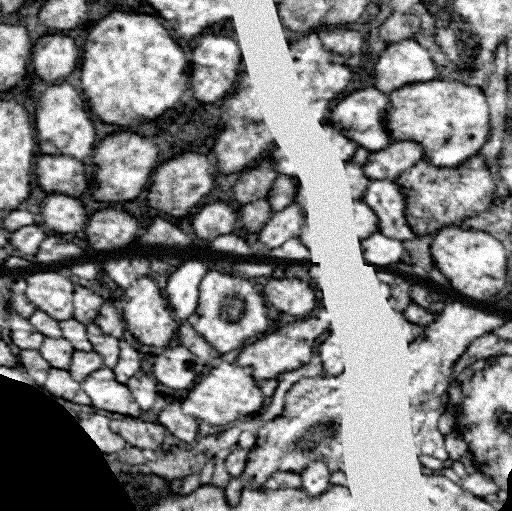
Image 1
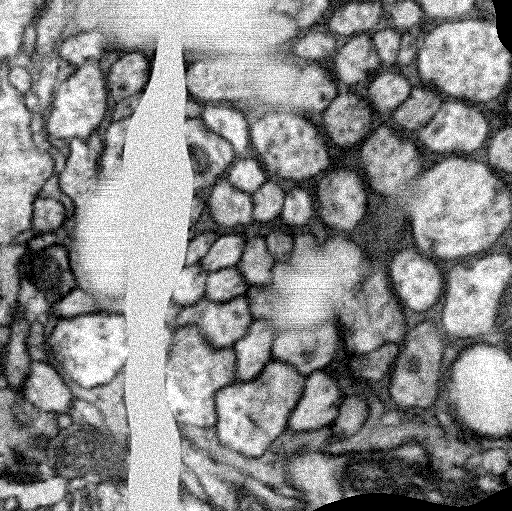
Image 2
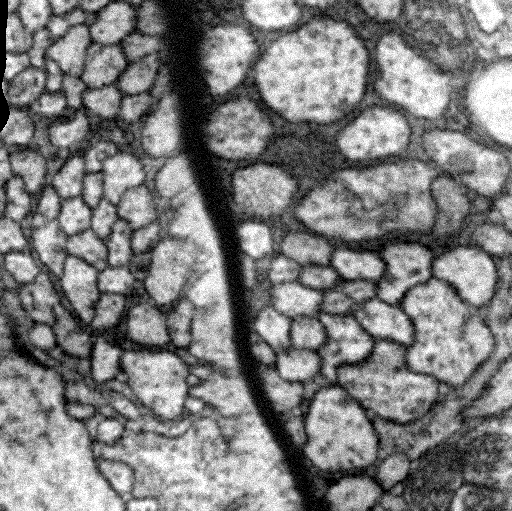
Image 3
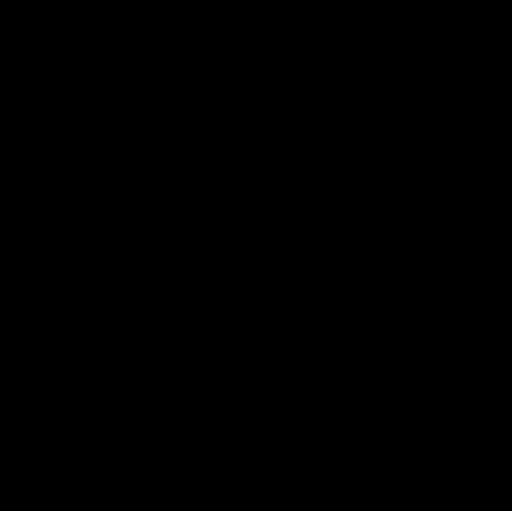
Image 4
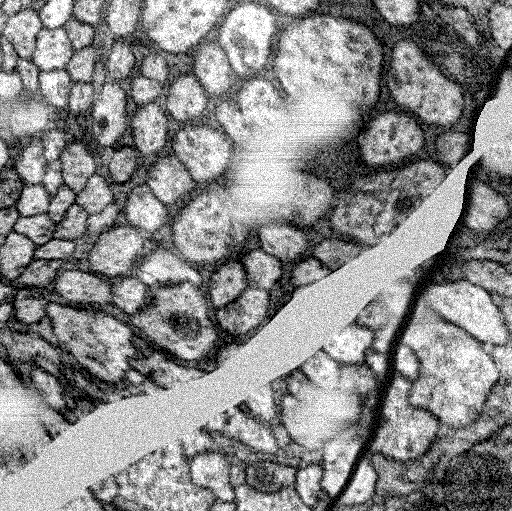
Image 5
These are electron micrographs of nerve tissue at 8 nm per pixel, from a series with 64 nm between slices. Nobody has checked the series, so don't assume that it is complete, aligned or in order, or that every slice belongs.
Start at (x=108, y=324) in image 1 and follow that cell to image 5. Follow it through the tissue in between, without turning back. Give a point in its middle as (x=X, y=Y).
(x=103, y=220)

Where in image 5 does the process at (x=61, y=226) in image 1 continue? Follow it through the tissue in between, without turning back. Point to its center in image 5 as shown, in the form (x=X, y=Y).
(x=187, y=100)

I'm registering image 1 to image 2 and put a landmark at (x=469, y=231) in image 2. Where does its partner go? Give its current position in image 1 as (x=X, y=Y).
(x=148, y=43)

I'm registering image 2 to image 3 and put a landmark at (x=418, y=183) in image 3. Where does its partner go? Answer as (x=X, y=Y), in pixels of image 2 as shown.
(x=385, y=335)

